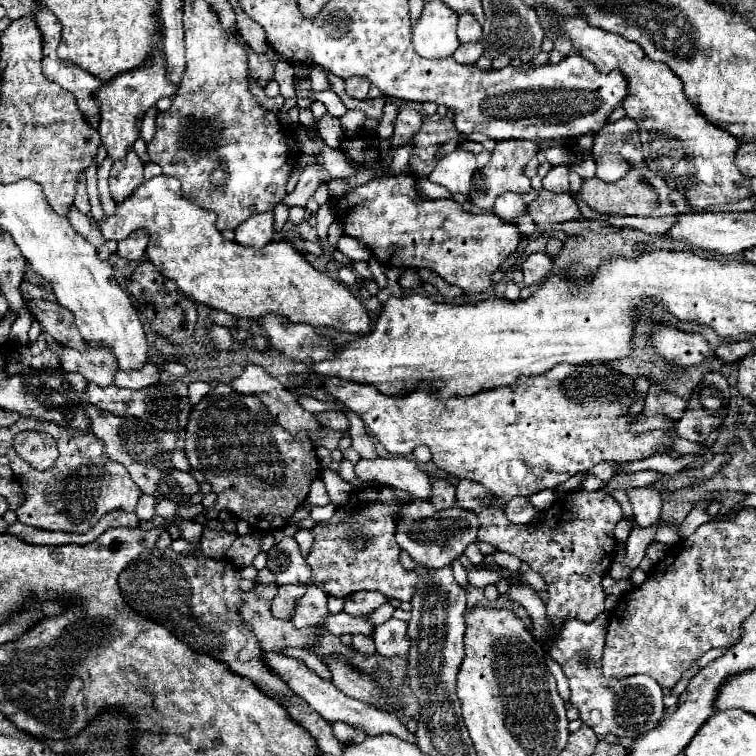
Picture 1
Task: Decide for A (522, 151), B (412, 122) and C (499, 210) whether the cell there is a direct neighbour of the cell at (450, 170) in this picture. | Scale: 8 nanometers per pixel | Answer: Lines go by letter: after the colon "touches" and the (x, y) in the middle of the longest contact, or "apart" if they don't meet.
A: touches (471, 181)
B: apart
C: apart

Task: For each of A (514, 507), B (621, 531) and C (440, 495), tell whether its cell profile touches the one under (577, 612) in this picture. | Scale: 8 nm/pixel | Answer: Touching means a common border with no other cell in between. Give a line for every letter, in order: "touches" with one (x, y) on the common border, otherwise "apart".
A: touches (509, 519)
B: touches (614, 528)
C: touches (455, 494)

